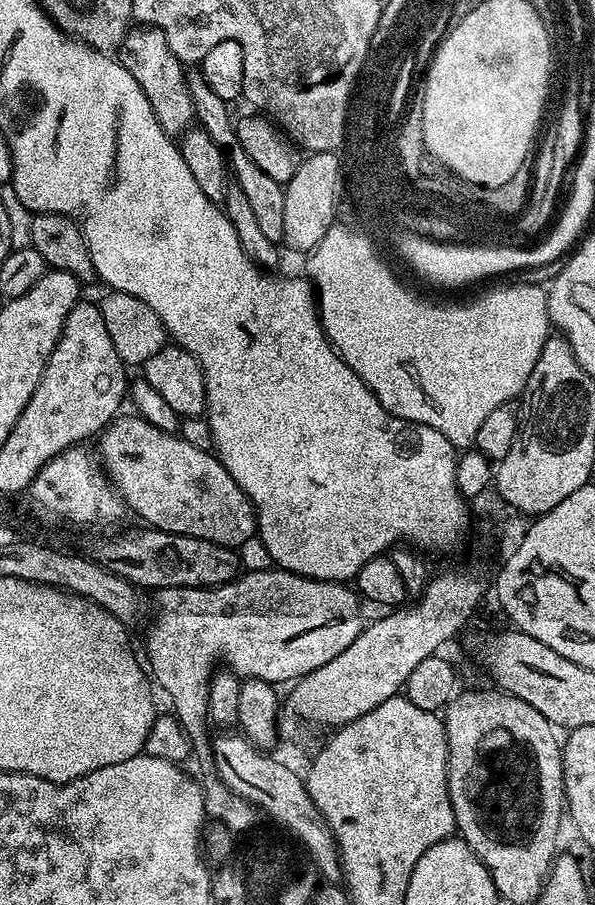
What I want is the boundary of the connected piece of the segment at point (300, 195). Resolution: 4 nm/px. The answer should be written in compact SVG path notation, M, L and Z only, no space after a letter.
M335 151L305 155L298 170L294 170L294 178L290 178L284 185L286 206L283 216L283 243L289 244L296 252L311 253L333 227L328 220L331 219L331 212L338 204L345 185L345 169L342 167L342 160L340 162L336 155Z

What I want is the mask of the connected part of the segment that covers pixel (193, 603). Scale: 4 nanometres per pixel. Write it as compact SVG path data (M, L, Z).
M283 570L245 571L229 584L219 584L217 588L162 588L155 596L156 625L149 630L148 641L144 644L148 651L147 667L155 687L159 691L161 688L172 699L171 711L187 732L193 761L196 760L203 775L200 785L205 815L218 819L216 821L229 828L250 824L254 820L251 807L234 794L216 773L212 734L208 732L208 682L219 665L216 663L224 659L228 663L225 665L241 678L253 676L277 686L295 682L318 670L318 666L326 666L326 662L338 658L338 654L342 654L342 650L358 638L360 629L366 624L366 620L360 617L361 597L347 583L311 580L308 576L295 576Z

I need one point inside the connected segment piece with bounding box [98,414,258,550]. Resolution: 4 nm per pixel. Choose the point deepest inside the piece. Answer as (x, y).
(174, 487)

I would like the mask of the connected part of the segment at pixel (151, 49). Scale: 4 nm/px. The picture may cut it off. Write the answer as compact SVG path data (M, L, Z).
M147 26L133 27L120 44L118 59L126 70L130 70L130 74L134 74L134 82L142 86L142 94L146 94L146 102L150 102L150 110L154 110L158 126L162 126L168 136L179 138L193 127L196 111L190 98L186 68L170 50L162 30Z

